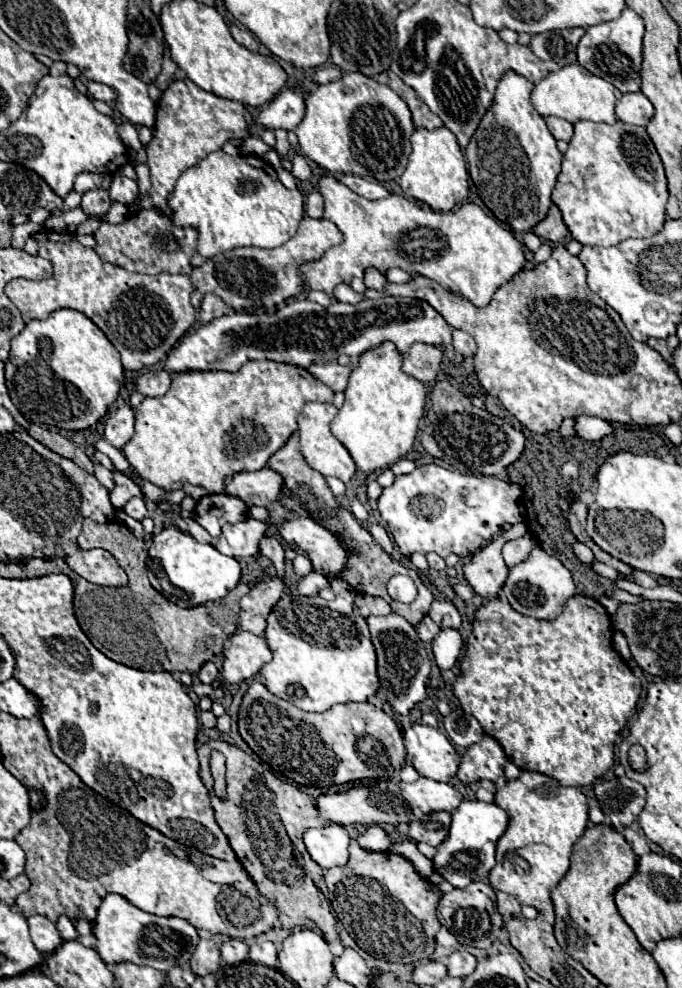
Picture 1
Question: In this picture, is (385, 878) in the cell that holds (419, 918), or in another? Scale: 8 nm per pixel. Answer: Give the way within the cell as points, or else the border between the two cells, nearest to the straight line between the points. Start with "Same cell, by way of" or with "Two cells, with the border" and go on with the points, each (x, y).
Same cell, by way of (420, 917)

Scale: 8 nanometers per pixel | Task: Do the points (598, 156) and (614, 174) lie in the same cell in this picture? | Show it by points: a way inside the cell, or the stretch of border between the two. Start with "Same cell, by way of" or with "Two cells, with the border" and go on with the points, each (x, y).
Same cell, by way of (605, 165)

